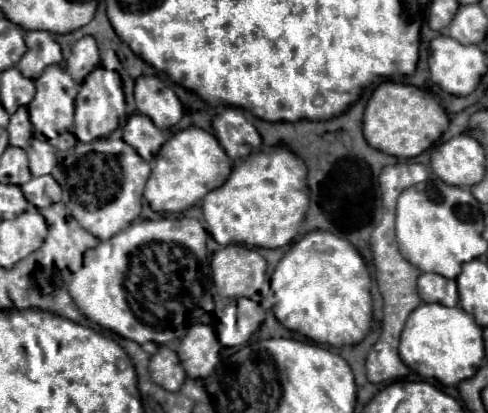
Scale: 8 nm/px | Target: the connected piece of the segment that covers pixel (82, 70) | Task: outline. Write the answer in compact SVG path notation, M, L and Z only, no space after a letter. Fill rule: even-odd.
M82 37L74 43L72 55L66 61L66 71L76 83L82 83L84 77L100 65L100 53L94 37Z

